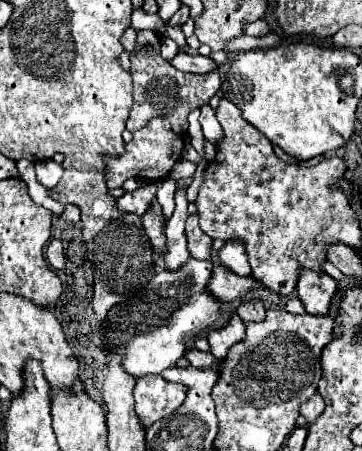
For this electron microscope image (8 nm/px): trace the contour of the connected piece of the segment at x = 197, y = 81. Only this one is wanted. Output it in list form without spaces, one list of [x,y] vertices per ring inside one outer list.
[[[139,30],[137,32],[137,44],[131,52],[131,76],[133,76],[133,108],[127,120],[129,132],[139,130],[145,126],[147,120],[155,116],[165,116],[171,122],[171,128],[175,134],[183,136],[189,128],[187,116],[191,110],[201,108],[209,102],[211,96],[217,94],[221,80],[219,70],[215,68],[209,74],[185,74],[175,70],[171,64],[160,55],[162,38],[152,30]]]

